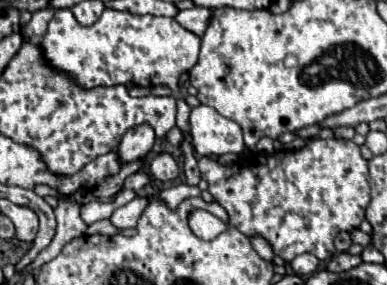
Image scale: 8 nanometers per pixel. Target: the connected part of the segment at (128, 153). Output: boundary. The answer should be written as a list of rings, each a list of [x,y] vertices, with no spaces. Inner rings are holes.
[[[148,123],[136,125],[134,129],[130,129],[122,137],[122,141],[118,145],[120,161],[122,163],[130,163],[130,161],[136,161],[136,159],[148,155],[150,149],[154,147],[154,141],[156,141],[156,133],[154,133],[154,129]]]

